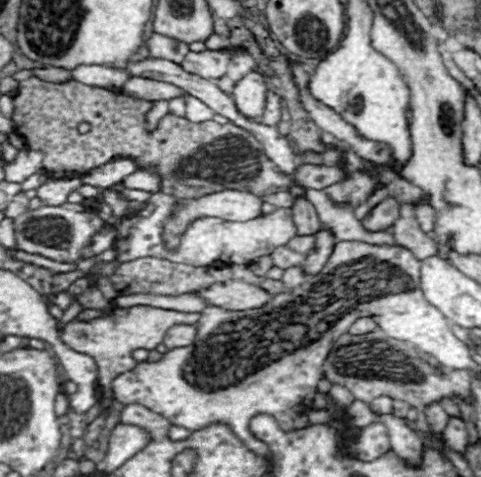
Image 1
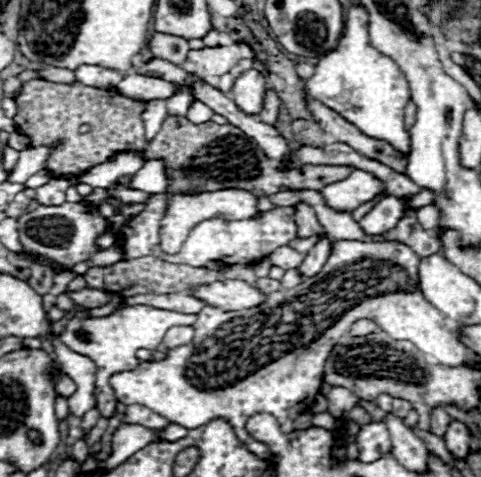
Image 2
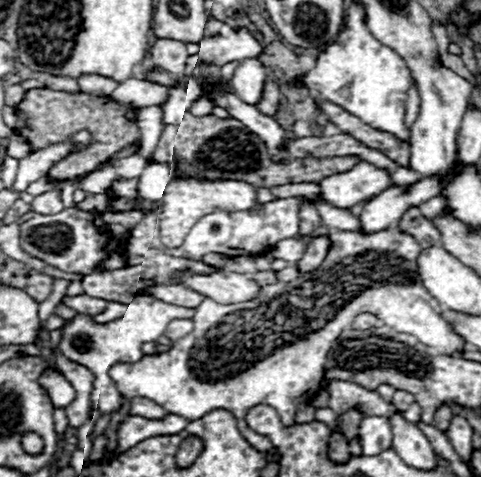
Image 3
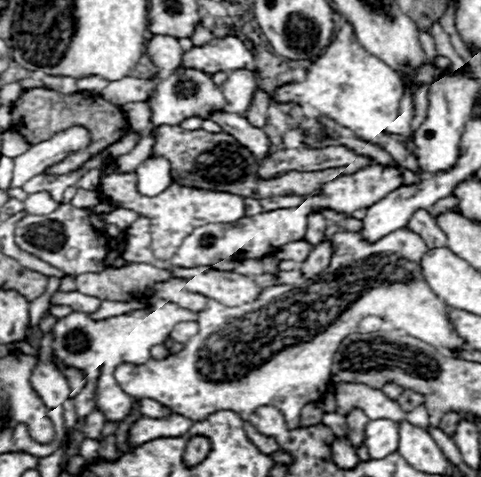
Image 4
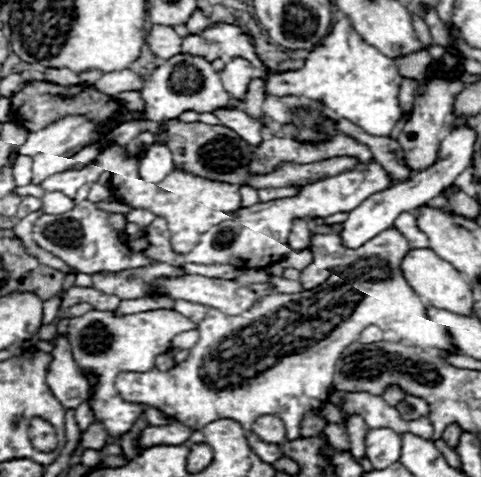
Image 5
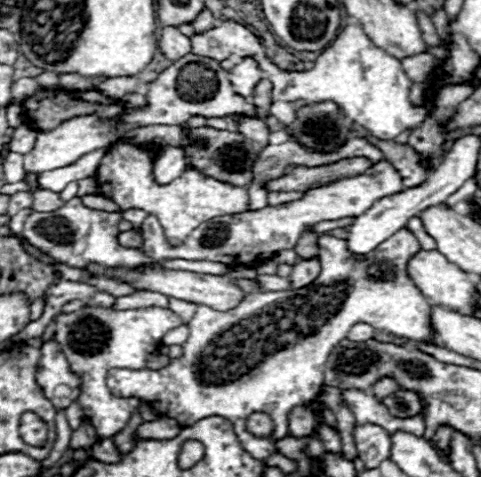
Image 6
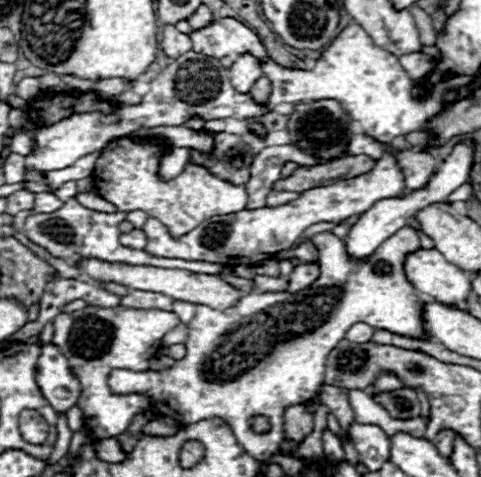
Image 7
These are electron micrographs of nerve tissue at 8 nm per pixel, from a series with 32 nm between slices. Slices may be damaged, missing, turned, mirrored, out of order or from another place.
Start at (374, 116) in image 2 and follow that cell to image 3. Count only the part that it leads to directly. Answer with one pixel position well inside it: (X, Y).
(367, 80)

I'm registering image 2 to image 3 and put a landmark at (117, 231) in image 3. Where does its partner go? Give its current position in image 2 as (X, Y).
(118, 224)

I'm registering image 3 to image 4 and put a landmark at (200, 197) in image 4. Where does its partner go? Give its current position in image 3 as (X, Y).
(209, 185)

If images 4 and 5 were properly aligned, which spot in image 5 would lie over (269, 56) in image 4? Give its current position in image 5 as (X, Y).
(268, 48)

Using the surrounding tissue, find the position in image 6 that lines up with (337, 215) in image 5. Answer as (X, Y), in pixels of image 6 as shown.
(346, 218)

